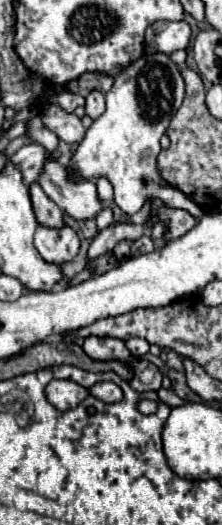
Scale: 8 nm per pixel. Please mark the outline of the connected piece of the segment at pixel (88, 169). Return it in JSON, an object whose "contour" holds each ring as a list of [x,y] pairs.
{"contour":[[[144,54],[134,60],[116,76],[114,86],[106,92],[106,112],[86,130],[84,140],[70,158],[68,178],[72,182],[108,178],[114,186],[114,202],[126,214],[134,214],[158,198],[166,208],[186,210],[200,220],[204,212],[180,190],[164,186],[158,170],[158,154],[162,150],[160,136],[166,132],[182,98],[184,80],[178,66],[166,54]]]}

